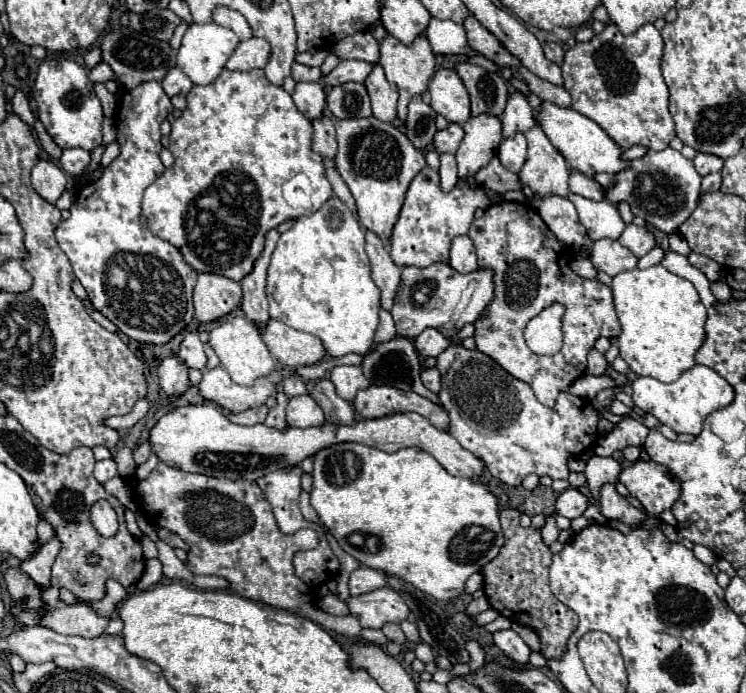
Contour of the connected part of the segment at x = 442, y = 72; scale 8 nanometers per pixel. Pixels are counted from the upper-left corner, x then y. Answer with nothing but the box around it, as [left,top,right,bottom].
[428,68,470,124]

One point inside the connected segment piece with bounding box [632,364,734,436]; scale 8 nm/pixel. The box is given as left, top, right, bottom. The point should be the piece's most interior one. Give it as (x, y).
(683, 405)

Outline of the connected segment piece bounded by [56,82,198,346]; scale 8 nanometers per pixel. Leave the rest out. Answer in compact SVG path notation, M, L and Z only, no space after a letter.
M144 82L121 97L116 114L116 140L122 148L120 156L104 168L102 176L94 184L82 188L70 208L70 218L62 220L56 228L56 240L68 256L76 280L86 288L92 306L112 320L128 338L152 346L170 342L190 324L194 316L192 290L198 276L198 272L184 262L176 246L154 236L142 222L142 194L164 172L164 164L160 160L160 122L166 120L172 110L174 106L160 82Z

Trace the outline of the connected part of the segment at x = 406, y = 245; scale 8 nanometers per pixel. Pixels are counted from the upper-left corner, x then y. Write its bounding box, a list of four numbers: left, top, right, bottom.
[390,166,492,268]

